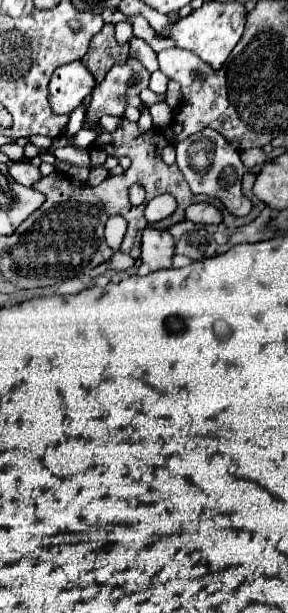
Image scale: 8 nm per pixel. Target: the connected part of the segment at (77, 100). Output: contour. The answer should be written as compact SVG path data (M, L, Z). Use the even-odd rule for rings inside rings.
M70 62L52 74L48 102L56 114L70 114L82 104L94 86L96 80L90 70L86 70L82 62Z

